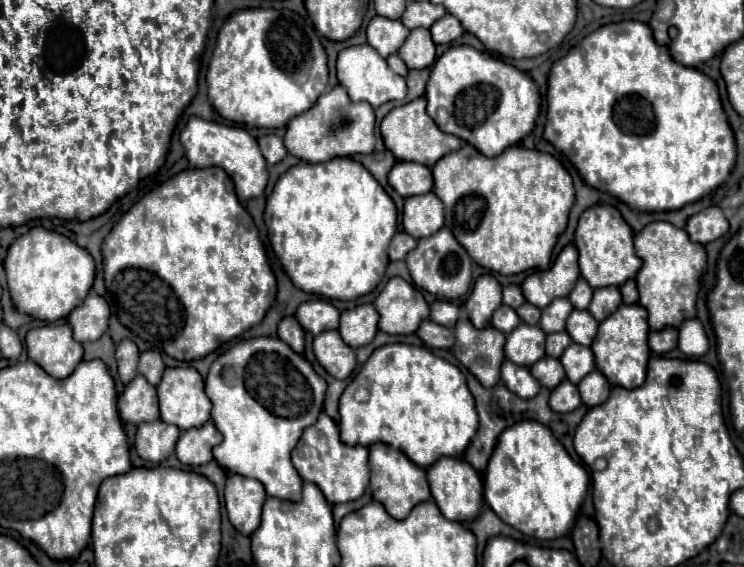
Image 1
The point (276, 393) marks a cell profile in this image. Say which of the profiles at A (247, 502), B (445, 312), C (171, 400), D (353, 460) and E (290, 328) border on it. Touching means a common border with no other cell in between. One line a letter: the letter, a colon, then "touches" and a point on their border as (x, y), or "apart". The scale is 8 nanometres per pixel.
A: touches (252, 478)
B: apart
C: touches (208, 398)
D: touches (296, 445)
E: touches (289, 346)

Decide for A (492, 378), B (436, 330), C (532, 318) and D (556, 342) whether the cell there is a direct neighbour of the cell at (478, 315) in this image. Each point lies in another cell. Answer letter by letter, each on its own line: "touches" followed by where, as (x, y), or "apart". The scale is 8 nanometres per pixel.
A: touches (474, 325)
B: apart
C: apart
D: apart

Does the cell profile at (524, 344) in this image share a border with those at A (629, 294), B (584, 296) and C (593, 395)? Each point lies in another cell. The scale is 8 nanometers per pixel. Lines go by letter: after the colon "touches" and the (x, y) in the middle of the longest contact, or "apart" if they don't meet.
A: apart
B: apart
C: apart

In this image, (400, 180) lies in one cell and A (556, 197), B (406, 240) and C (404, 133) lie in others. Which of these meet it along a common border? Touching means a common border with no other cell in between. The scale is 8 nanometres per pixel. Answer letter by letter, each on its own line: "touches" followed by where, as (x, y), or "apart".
A: touches (432, 178)
B: apart
C: touches (414, 162)

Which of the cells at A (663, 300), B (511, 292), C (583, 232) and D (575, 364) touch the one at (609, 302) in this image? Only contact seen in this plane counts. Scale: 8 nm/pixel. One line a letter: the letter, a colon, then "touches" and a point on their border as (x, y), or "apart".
A: apart
B: apart
C: touches (607, 286)
D: apart

